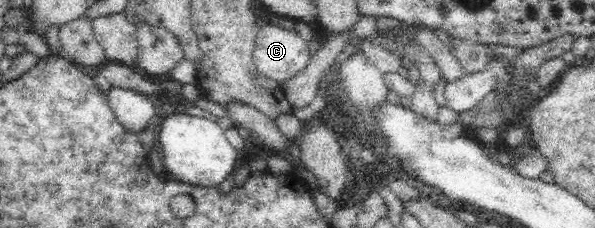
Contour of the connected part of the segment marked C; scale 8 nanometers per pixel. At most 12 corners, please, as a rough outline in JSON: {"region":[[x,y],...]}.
{"region":[[260,24],[253,61],[284,84],[300,75],[313,46],[294,31]]}

